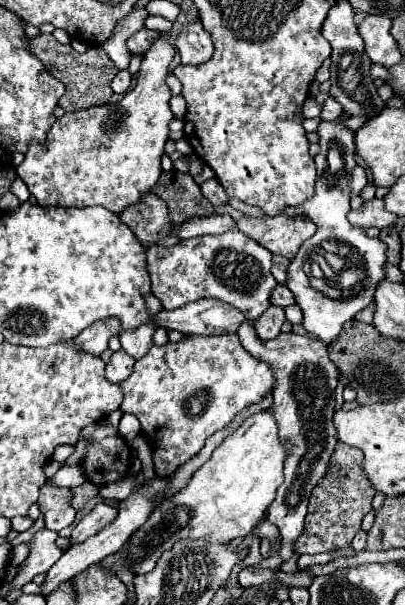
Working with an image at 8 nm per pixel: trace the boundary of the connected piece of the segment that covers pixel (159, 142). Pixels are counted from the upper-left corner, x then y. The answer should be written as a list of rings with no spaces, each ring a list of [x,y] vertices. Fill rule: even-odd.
[[[161,32],[151,48],[143,54],[135,88],[127,92],[119,104],[93,106],[87,110],[65,114],[57,118],[57,122],[49,130],[45,147],[37,141],[31,142],[25,160],[17,168],[17,176],[27,184],[29,192],[41,206],[103,206],[119,214],[123,208],[135,204],[145,192],[149,192],[149,188],[161,174],[161,154],[169,138],[169,122],[173,120],[173,112],[169,108],[171,90],[165,84],[173,58],[173,36],[169,32]]]

